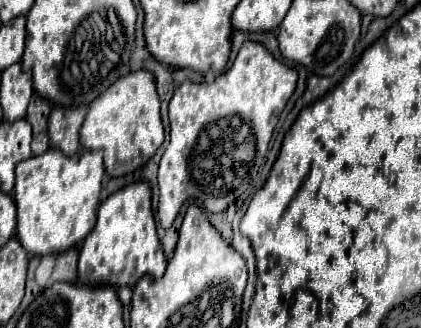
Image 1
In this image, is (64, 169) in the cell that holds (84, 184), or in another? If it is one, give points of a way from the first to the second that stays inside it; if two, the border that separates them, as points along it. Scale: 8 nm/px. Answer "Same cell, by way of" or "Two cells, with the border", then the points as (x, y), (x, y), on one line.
Same cell, by way of (77, 174)

